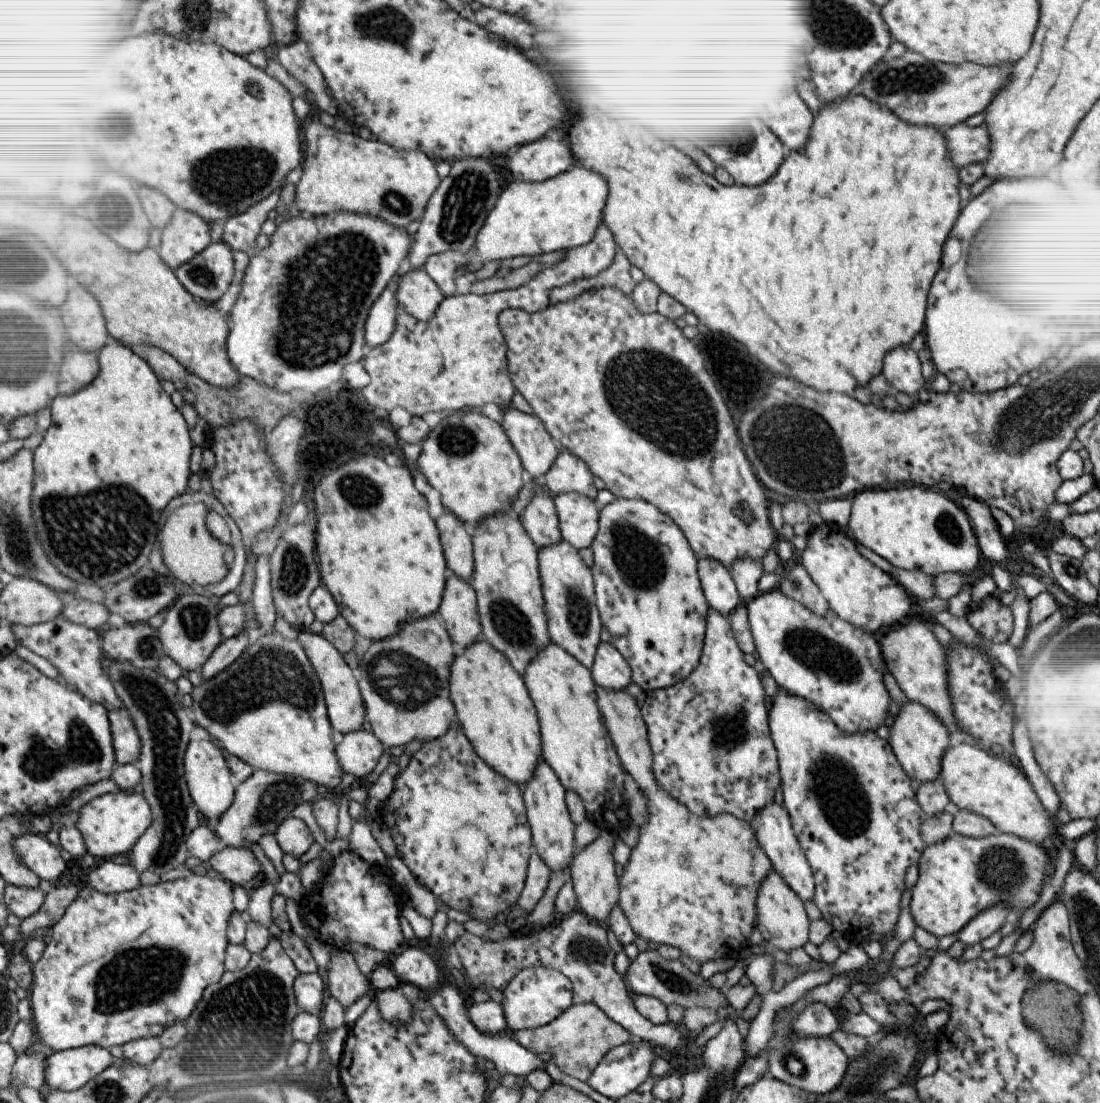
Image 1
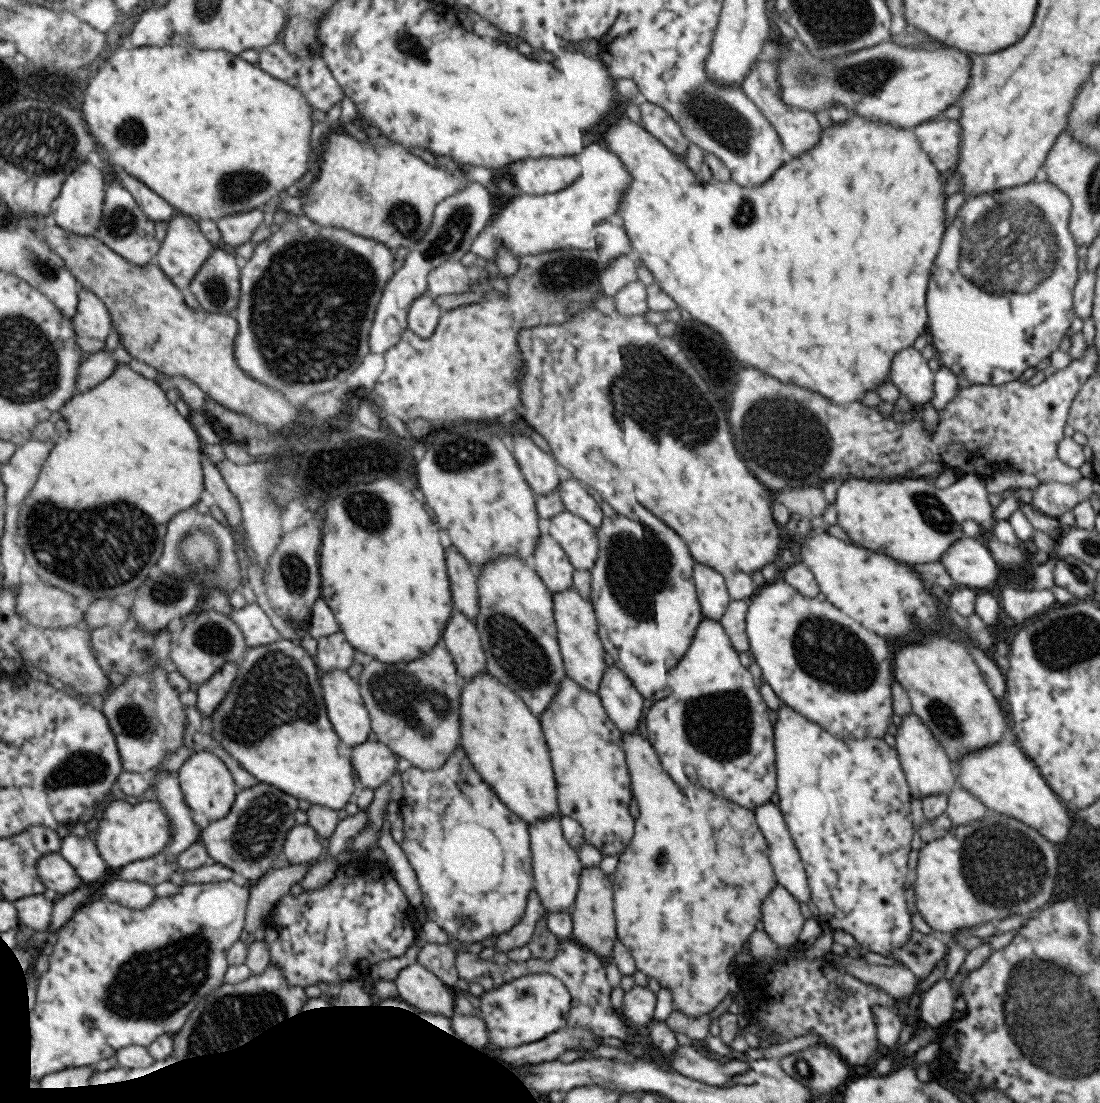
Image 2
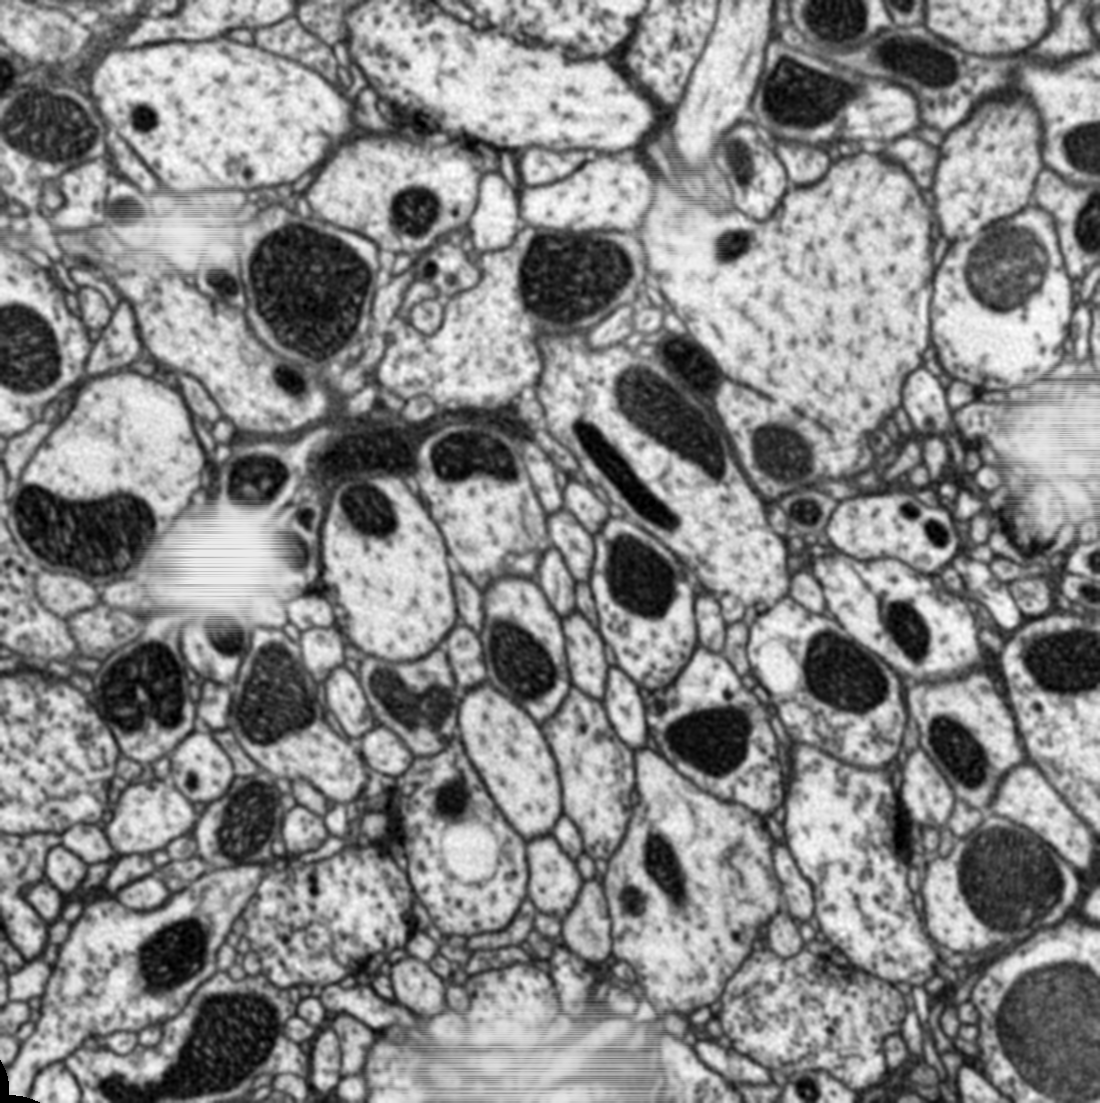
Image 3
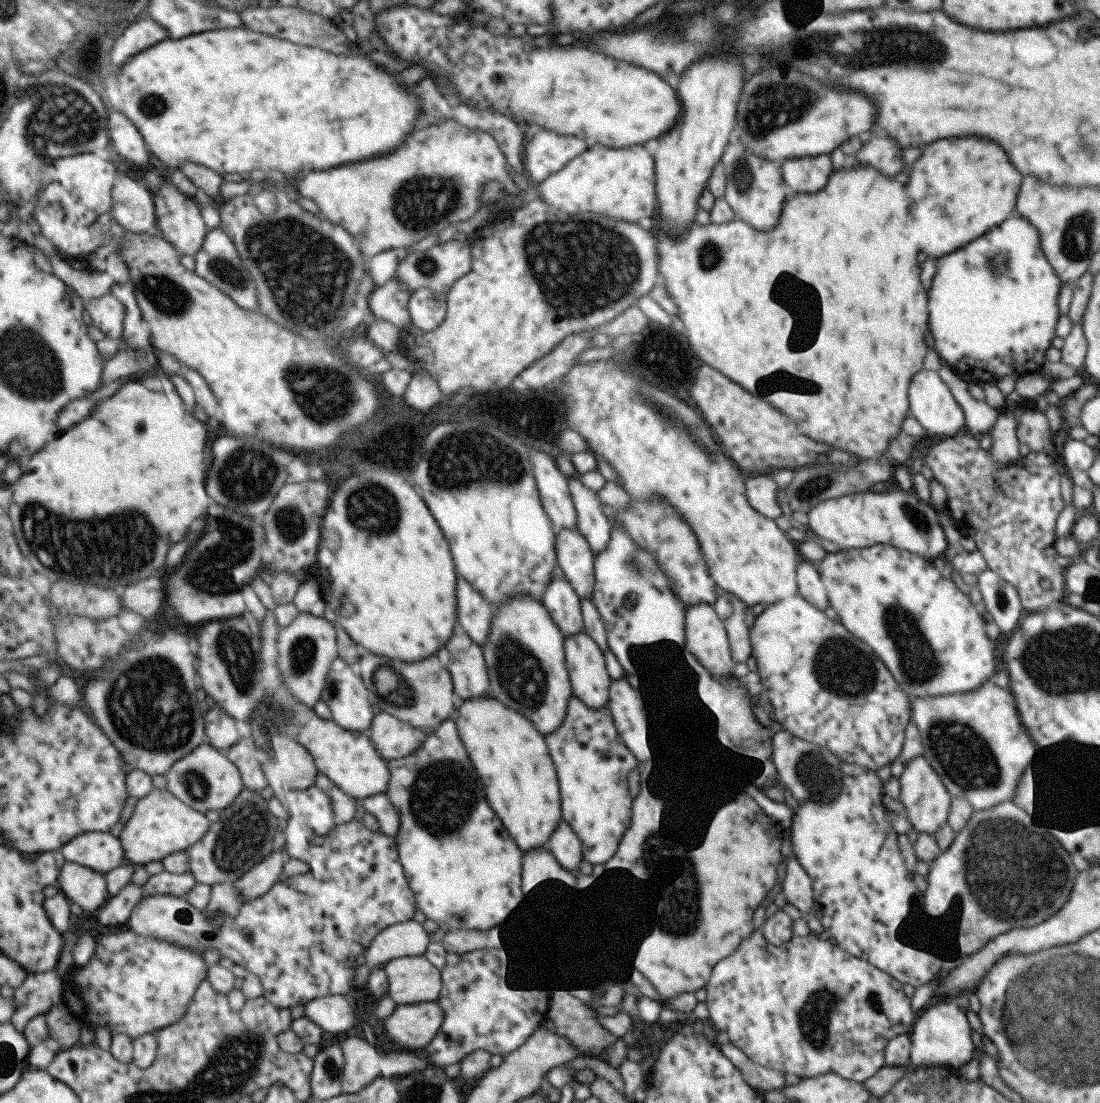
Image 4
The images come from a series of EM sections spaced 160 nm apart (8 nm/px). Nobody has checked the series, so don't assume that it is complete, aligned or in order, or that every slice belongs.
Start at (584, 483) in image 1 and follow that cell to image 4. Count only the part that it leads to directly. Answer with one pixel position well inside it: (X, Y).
(593, 520)

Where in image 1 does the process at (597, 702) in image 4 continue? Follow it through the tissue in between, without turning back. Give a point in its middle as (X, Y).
(574, 625)

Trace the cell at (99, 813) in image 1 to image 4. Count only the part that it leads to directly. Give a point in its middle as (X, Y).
(161, 824)

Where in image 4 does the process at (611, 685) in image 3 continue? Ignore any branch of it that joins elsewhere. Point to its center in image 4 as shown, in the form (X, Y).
(634, 729)

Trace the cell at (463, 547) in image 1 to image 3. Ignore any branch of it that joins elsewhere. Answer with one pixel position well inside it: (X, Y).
(470, 612)

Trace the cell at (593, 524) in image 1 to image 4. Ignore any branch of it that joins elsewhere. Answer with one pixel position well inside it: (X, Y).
(574, 557)

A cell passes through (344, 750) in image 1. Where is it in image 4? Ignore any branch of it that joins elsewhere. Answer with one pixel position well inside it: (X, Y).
(394, 738)

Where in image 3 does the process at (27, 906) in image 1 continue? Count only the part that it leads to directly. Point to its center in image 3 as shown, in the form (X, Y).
(48, 902)

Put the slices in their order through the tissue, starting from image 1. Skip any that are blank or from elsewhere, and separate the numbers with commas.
1, 2, 3, 4

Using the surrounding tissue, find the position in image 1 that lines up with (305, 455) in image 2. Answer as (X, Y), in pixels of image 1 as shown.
(303, 444)

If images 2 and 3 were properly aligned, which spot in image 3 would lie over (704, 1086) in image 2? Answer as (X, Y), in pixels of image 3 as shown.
(702, 1075)

